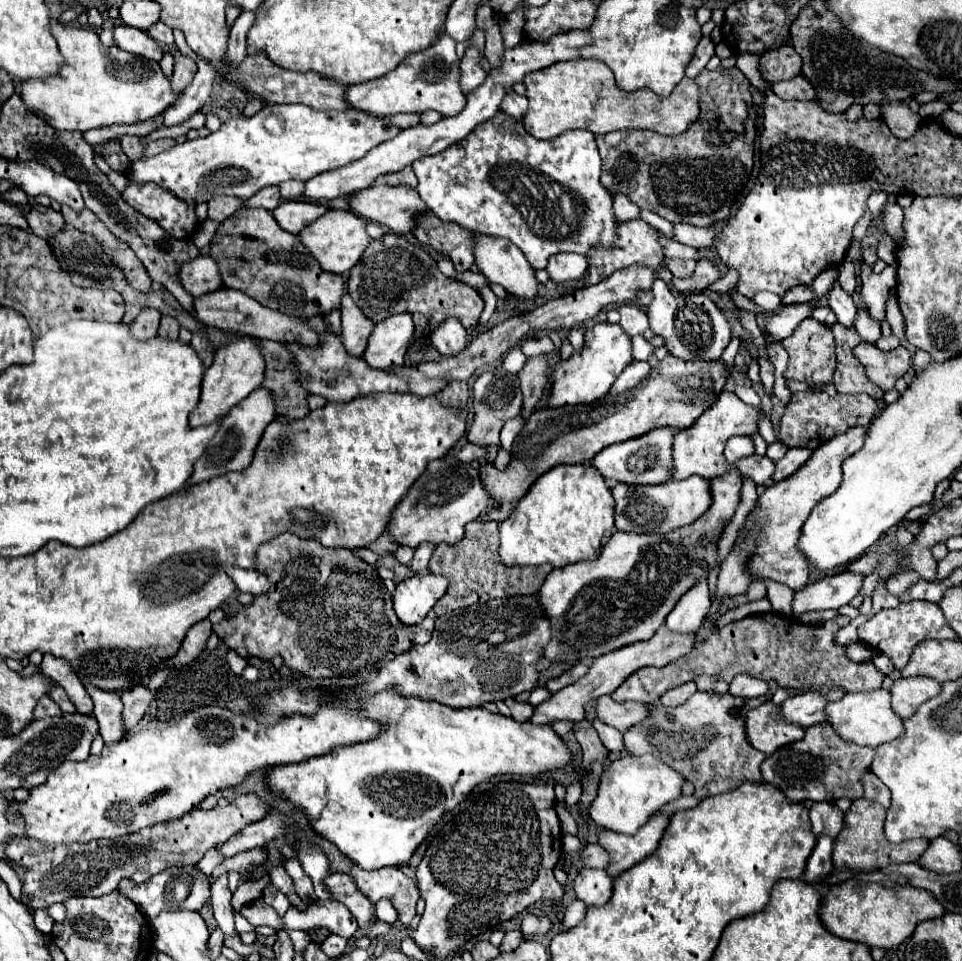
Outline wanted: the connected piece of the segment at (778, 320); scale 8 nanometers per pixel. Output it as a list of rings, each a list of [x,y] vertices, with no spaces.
[[[808,303],[782,307],[782,309],[778,309],[774,315],[770,315],[766,319],[766,329],[768,329],[768,333],[772,337],[784,339],[784,337],[792,335],[792,331],[800,325],[800,321],[810,317],[810,313],[812,313],[812,307]]]

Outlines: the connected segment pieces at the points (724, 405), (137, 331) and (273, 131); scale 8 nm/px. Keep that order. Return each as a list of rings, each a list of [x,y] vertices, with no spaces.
[[[722,391],[718,401],[710,409],[706,409],[692,427],[676,433],[676,437],[674,437],[674,475],[672,475],[672,479],[686,479],[690,475],[700,475],[704,479],[714,479],[714,477],[726,475],[726,471],[730,469],[728,463],[722,463],[722,451],[724,451],[726,441],[730,437],[738,437],[738,435],[752,437],[754,433],[758,433],[758,421],[760,419],[766,419],[766,413],[764,413],[762,407],[746,405],[734,393]]]
[[[144,307],[140,311],[140,315],[134,319],[132,323],[132,335],[136,339],[150,339],[156,335],[158,331],[158,325],[160,325],[160,313],[152,307]]]
[[[264,105],[254,117],[240,117],[226,121],[216,133],[210,133],[204,139],[186,141],[182,145],[174,145],[172,149],[148,157],[138,159],[129,166],[126,178],[129,182],[148,183],[154,181],[160,187],[174,191],[180,199],[190,203],[210,201],[216,195],[236,195],[240,199],[252,197],[266,185],[278,185],[282,181],[308,181],[318,173],[340,169],[352,161],[362,159],[370,149],[398,135],[398,127],[382,125],[382,121],[364,111],[314,111],[306,105]]]

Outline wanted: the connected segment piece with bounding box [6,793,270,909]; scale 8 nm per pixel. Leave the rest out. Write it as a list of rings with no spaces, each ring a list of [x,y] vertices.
[[[246,793],[238,795],[228,805],[218,805],[208,811],[194,809],[180,819],[144,827],[116,841],[106,839],[104,843],[100,839],[92,839],[88,843],[48,845],[36,839],[14,839],[6,847],[6,855],[28,867],[28,875],[22,885],[22,901],[32,909],[40,909],[78,895],[100,897],[112,893],[124,877],[132,877],[136,871],[156,875],[172,865],[180,867],[198,863],[210,847],[222,845],[226,839],[242,831],[242,827],[264,819],[268,809],[270,805],[258,799],[256,793]]]

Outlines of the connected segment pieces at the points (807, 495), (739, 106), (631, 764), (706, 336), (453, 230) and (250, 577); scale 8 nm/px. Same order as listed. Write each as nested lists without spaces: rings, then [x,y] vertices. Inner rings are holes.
[[[850,427],[848,431],[836,435],[830,439],[830,443],[824,443],[812,453],[812,459],[808,459],[794,475],[790,475],[784,481],[778,481],[772,485],[762,497],[758,497],[758,503],[754,511],[750,513],[744,529],[752,527],[752,523],[760,523],[764,527],[764,533],[758,537],[756,555],[750,561],[750,571],[756,577],[770,577],[774,581],[780,581],[788,585],[794,591],[804,589],[810,583],[810,569],[806,559],[794,551],[794,541],[798,541],[798,531],[802,529],[802,523],[808,519],[810,511],[814,509],[814,503],[830,493],[834,493],[842,481],[842,463],[846,457],[854,455],[864,445],[864,437],[868,433],[868,427]]]
[[[704,69],[694,81],[700,87],[700,117],[684,133],[664,137],[654,131],[614,131],[596,135],[596,143],[602,157],[602,185],[608,187],[612,195],[622,191],[638,207],[646,207],[672,223],[710,227],[718,221],[726,221],[744,197],[742,193],[754,167],[756,113],[750,95],[750,81],[740,69]]]
[[[650,753],[640,757],[626,755],[612,761],[602,773],[598,795],[592,801],[588,813],[594,819],[594,823],[604,829],[624,831],[626,835],[634,835],[642,827],[642,823],[646,823],[646,817],[654,815],[654,811],[658,811],[662,805],[682,795],[684,781],[686,779],[682,773],[668,767]]]
[[[658,279],[652,287],[652,303],[648,305],[648,319],[650,329],[666,339],[666,347],[672,355],[680,359],[704,359],[714,361],[720,359],[722,351],[730,343],[730,323],[726,315],[720,311],[720,307],[704,293],[692,293],[692,295],[672,295],[668,285]]]
[[[424,213],[418,219],[414,237],[420,243],[430,245],[440,255],[448,255],[458,273],[470,269],[474,257],[474,233],[462,229],[458,223],[444,223],[432,213]]]
[[[226,567],[230,571],[230,577],[234,579],[238,591],[252,593],[252,595],[264,595],[270,589],[268,575],[260,571],[242,571],[240,567]]]

